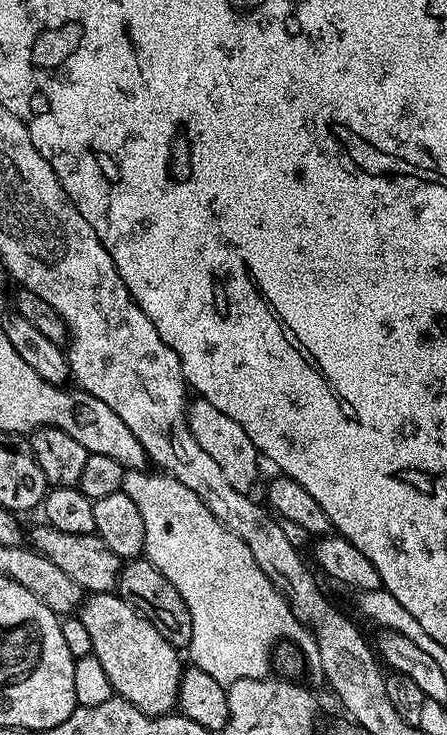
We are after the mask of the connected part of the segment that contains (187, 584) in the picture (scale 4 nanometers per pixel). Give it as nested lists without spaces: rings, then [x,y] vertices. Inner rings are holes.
[[[144,468],[127,469],[122,478],[122,491],[133,500],[134,506],[138,506],[146,526],[143,555],[168,579],[174,590],[182,594],[182,602],[186,602],[186,610],[190,610],[192,637],[186,652],[192,655],[191,663],[206,670],[210,678],[225,686],[242,678],[265,679],[271,673],[268,671],[274,668],[276,645],[281,641],[300,642],[306,636],[304,625],[297,620],[286,598],[272,585],[270,578],[258,570],[258,562],[254,562],[254,554],[250,554],[246,542],[230,534],[230,530],[210,514],[194,490],[182,486],[182,482],[163,471],[148,471]]]

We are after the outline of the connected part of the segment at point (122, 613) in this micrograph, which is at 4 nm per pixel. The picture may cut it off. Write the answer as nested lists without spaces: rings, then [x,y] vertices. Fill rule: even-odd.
[[[97,592],[89,595],[81,603],[78,615],[82,626],[86,626],[90,634],[92,655],[98,658],[98,662],[102,662],[102,670],[106,670],[106,678],[110,678],[113,693],[119,699],[138,706],[138,710],[142,710],[147,716],[169,715],[177,707],[176,695],[182,671],[181,653],[176,647],[166,642],[166,638],[162,638],[162,634],[154,630],[150,621],[142,614],[135,612],[119,594]]]

